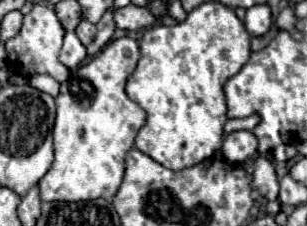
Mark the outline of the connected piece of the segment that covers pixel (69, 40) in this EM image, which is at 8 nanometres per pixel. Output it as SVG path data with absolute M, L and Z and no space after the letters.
M67 32L65 34L65 42L63 42L63 50L61 50L61 62L71 68L77 70L79 64L87 58L85 54L85 46L79 42L75 32Z

